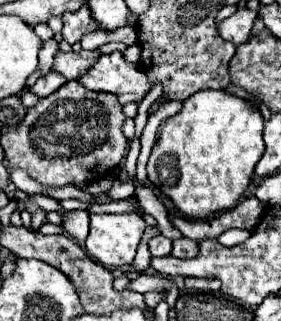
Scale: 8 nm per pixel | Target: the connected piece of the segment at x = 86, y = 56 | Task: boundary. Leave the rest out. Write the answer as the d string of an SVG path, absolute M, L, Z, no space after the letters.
M81 49L79 53L75 53L75 51L69 51L69 53L59 51L55 55L55 67L53 67L53 71L59 71L61 75L65 75L67 81L71 81L71 79L77 81L79 77L83 77L83 73L87 69L91 69L91 65L95 65L95 61L97 61L99 55L101 55L99 49L95 49L95 51Z

